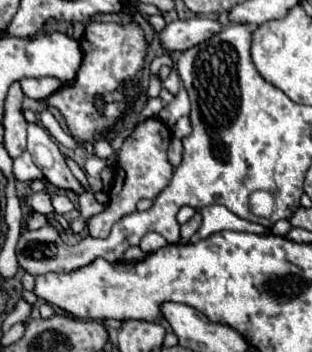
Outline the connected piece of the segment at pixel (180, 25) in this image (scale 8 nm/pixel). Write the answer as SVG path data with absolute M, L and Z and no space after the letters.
M191 18L191 20L177 20L167 24L167 28L161 32L161 42L165 50L187 50L193 48L211 36L219 34L223 30L223 24L213 18Z

